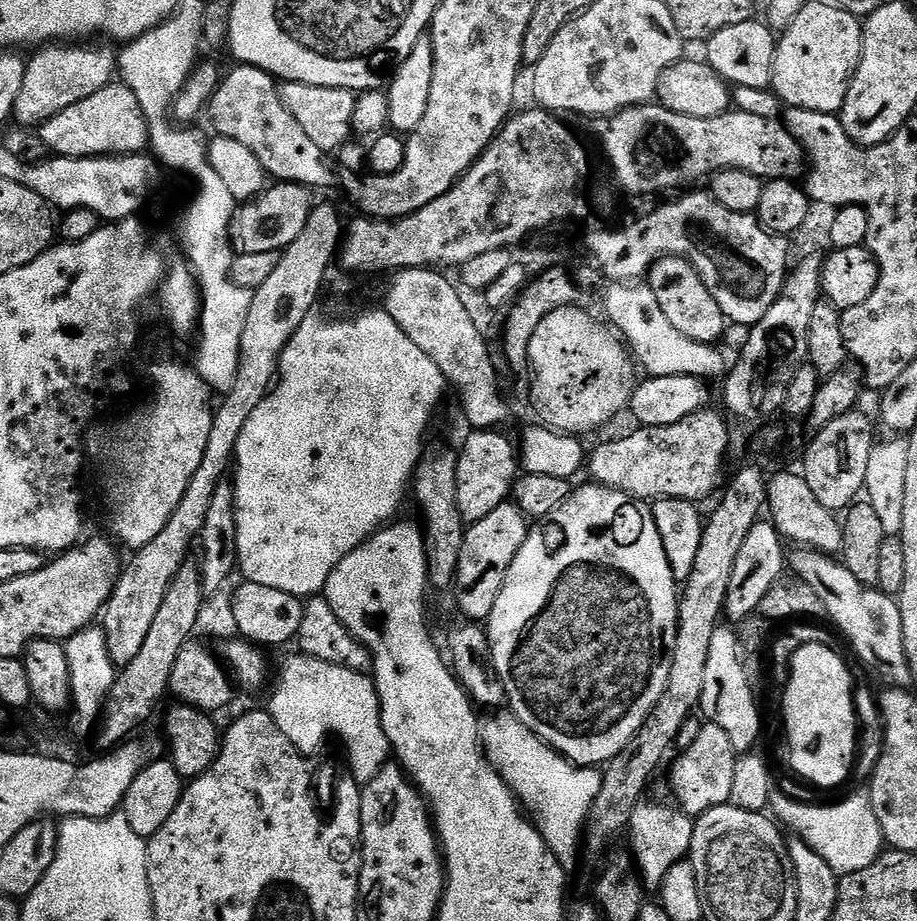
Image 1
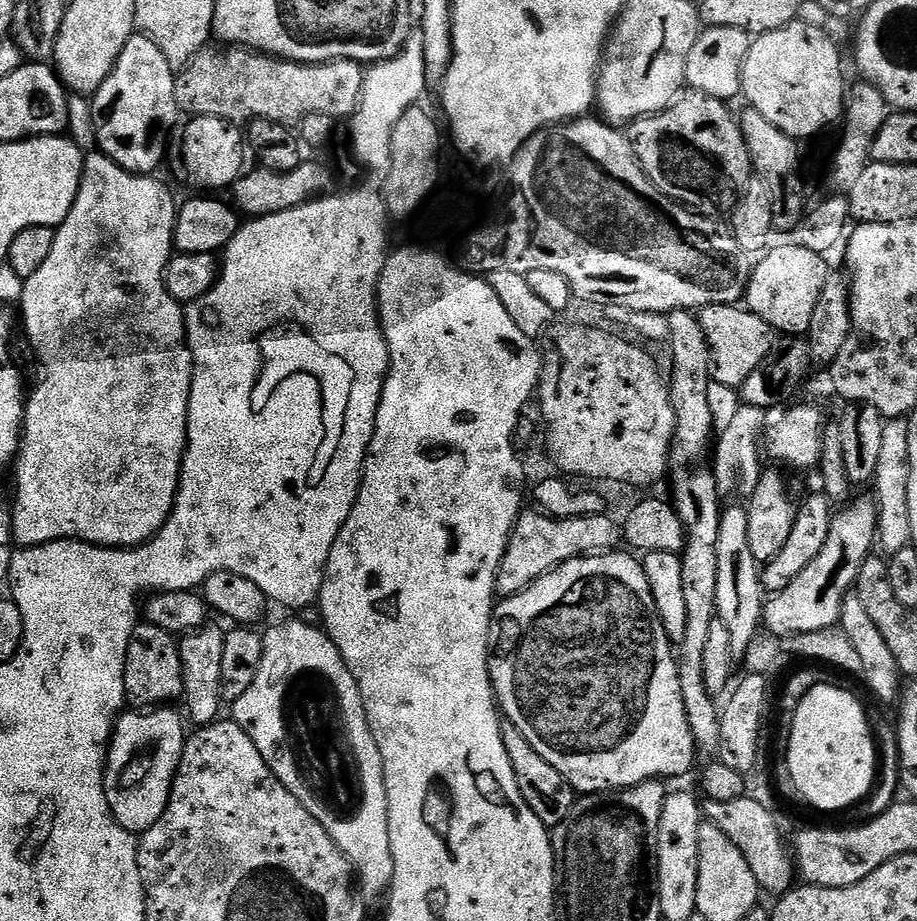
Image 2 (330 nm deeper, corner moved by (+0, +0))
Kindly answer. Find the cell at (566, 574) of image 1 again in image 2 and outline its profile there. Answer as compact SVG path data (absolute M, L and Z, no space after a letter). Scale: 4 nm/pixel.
M613 550L579 556L538 578L526 590L501 599L495 605L492 629L488 635L488 673L492 679L496 703L502 709L507 723L522 730L522 738L526 738L526 742L530 742L530 746L534 746L534 750L542 754L542 758L546 758L546 762L550 762L550 766L554 766L554 770L558 770L558 774L562 774L565 781L580 794L629 788L647 780L659 780L669 778L668 776L684 776L696 760L698 741L692 735L690 722L686 722L686 706L682 702L682 686L678 686L673 641L668 639L662 618L658 618L654 594L650 590L643 563L627 554L632 555L624 550Z

